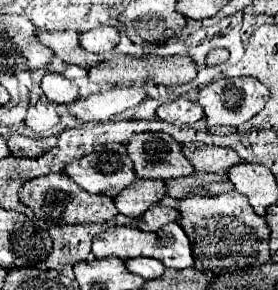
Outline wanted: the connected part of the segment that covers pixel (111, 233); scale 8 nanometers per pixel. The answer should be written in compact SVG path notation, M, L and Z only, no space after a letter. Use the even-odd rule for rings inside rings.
M168 224L158 232L142 232L132 226L112 226L98 234L92 244L92 254L96 258L106 258L106 256L118 256L118 258L138 258L138 256L150 256L160 260L166 268L188 268L194 264L192 258L192 248L190 240L184 234L184 230L178 224Z

